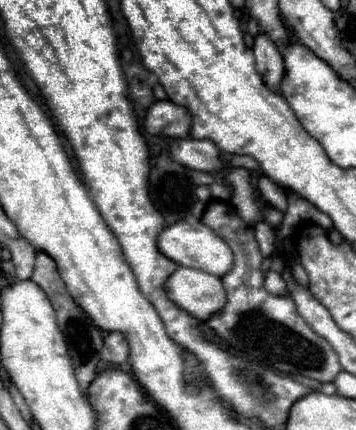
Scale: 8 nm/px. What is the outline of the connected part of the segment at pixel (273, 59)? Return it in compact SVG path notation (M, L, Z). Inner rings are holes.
M257 34L253 42L253 54L257 60L257 72L263 76L265 84L271 90L277 90L283 78L283 60L275 42L267 34Z

